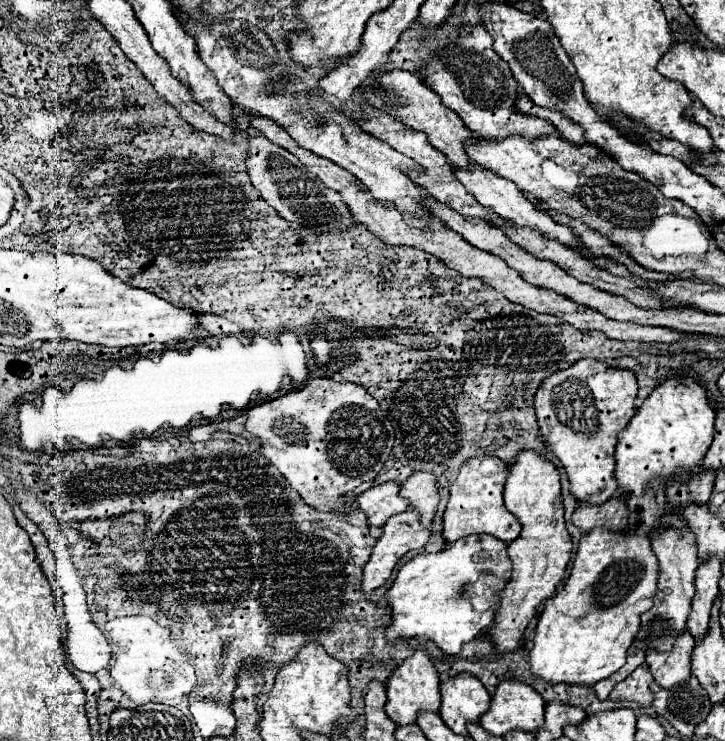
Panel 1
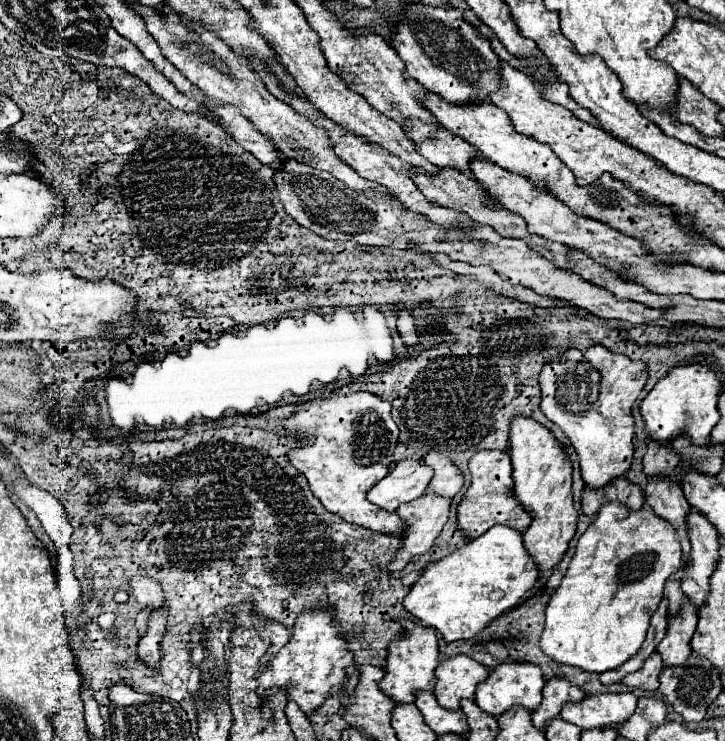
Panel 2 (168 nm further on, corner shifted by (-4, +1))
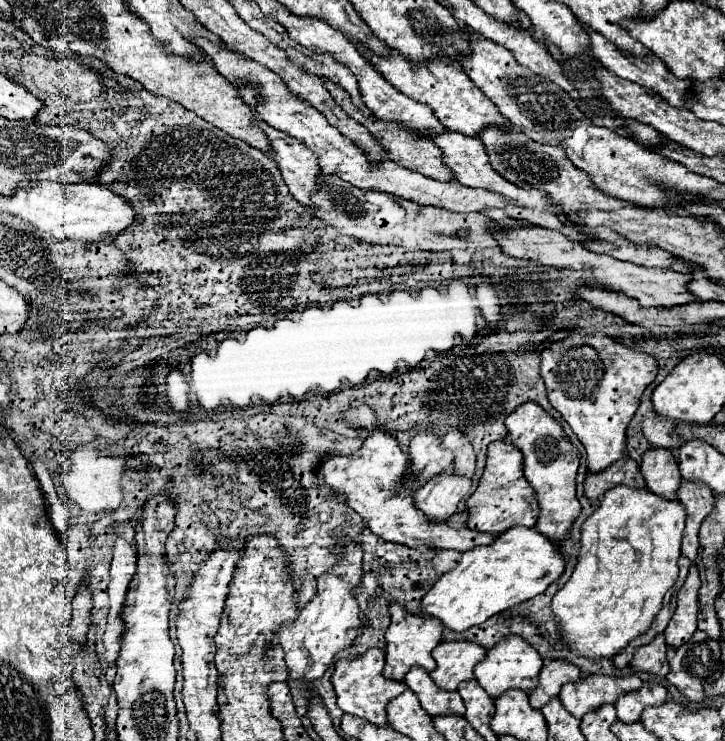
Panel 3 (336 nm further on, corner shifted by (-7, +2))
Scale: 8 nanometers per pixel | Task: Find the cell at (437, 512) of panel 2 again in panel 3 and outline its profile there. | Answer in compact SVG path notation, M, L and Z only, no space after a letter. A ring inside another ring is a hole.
M444 470L444 474L438 474L414 494L414 504L430 522L440 524L456 512L458 502L468 494L470 486L470 478L460 478L452 474L452 470Z

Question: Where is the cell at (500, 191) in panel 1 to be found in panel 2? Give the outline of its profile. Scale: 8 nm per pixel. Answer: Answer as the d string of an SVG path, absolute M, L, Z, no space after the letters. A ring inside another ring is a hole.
M413 123L405 135L417 143L417 149L429 163L437 167L453 167L473 177L469 169L469 157L477 155L477 149L471 143L457 139L457 135L441 125L429 123Z

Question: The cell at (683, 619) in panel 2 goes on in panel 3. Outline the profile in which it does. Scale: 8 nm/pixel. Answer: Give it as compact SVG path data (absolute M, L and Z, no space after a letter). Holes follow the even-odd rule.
M690 566L688 578L678 592L676 612L674 612L668 628L664 630L664 638L670 648L678 648L678 646L686 644L698 628L698 590L700 590L698 568Z

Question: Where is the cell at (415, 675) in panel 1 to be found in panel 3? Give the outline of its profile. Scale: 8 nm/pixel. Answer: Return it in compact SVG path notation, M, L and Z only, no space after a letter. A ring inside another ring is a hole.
M392 604L390 606L390 626L386 630L386 666L384 666L384 678L402 682L404 676L414 668L422 666L428 674L434 672L436 662L432 658L432 650L442 642L442 626L434 618L422 618L406 612L402 606Z

